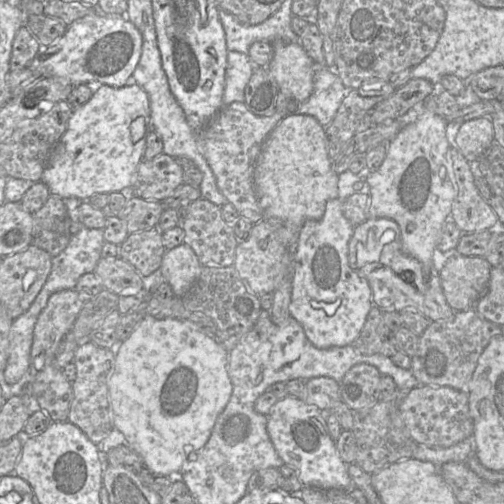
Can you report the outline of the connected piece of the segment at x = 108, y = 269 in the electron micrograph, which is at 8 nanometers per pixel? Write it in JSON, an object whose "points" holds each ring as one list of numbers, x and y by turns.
{"points":[[120,257,101,258,94,270,103,288,114,294,133,294,145,289,145,279]]}

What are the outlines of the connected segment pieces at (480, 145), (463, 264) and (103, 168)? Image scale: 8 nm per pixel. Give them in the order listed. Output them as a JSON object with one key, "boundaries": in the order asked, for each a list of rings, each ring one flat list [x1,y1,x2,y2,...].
{"boundaries":[[[489,116,464,121,455,137,455,146,469,162,477,162,495,141,494,127]],[[457,251,440,272,440,282,448,305,455,311,474,309,487,289,491,265,484,257,467,257]],[[92,85,95,88,91,98,73,110,66,131,52,150,42,173,41,181,48,186,51,194,59,196,62,200,67,198,88,200,94,194,129,191,137,168,143,160,147,137,153,130,149,97,141,86]]]}

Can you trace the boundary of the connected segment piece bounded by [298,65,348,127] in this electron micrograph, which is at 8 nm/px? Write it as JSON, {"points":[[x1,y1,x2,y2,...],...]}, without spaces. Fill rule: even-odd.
{"points":[[321,65,315,71,312,94,306,101,298,103,300,113,313,116,323,127,331,123,348,90,328,67]]}

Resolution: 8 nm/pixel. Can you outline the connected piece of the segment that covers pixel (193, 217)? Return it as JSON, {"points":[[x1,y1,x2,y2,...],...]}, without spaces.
{"points":[[199,198,188,205,187,215,180,225,184,231,184,244,193,250,202,266,228,267,234,264,238,241,233,226,223,220,221,207]]}

